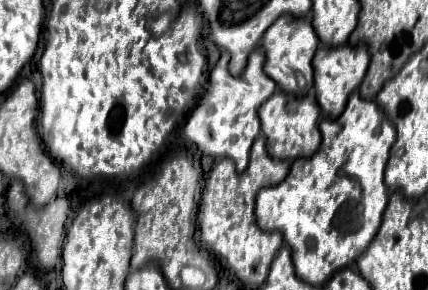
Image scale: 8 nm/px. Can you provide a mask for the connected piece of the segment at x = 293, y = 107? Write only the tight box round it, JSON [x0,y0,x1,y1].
[259,91,321,161]

